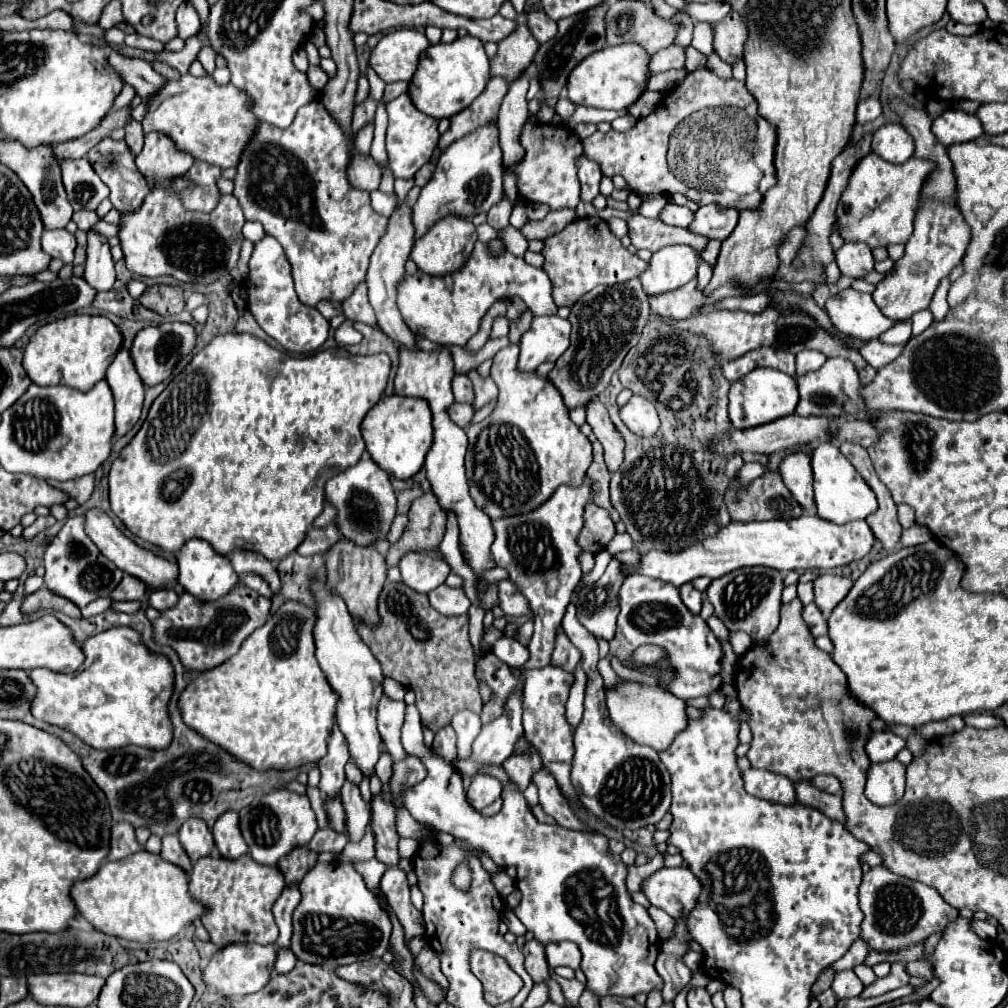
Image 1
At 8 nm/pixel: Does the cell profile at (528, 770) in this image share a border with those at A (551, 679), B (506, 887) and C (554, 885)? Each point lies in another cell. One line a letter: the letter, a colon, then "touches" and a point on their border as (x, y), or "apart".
A: touches (537, 751)
B: apart
C: touches (511, 778)

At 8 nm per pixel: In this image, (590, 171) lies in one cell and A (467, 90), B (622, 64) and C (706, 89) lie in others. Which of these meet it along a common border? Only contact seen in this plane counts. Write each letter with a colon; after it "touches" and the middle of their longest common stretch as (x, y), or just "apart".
A: apart
B: apart
C: touches (594, 162)

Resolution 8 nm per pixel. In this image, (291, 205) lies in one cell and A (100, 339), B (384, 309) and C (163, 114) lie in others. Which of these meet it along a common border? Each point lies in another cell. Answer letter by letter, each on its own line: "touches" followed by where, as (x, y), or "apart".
A: apart
B: touches (375, 248)
C: touches (247, 144)

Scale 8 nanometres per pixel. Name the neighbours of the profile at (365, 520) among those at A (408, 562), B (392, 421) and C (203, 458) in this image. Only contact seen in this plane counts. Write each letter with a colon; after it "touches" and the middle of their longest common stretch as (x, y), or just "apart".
A: apart
B: touches (377, 464)
C: touches (338, 473)

